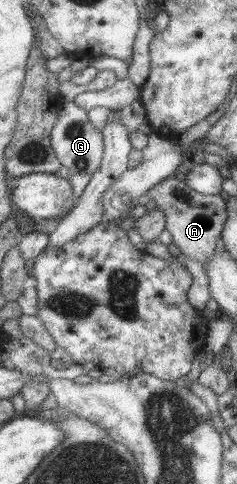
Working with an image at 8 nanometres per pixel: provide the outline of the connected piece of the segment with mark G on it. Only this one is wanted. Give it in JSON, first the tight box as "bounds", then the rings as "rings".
{"bounds":[53,101,104,176],"rings":[[[73,101],[64,102],[64,109],[59,111],[59,121],[53,133],[53,143],[60,164],[69,170],[70,176],[79,173],[95,174],[103,165],[104,136],[88,120],[88,111],[78,107]]]}

